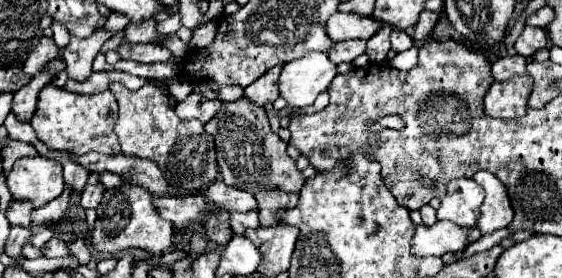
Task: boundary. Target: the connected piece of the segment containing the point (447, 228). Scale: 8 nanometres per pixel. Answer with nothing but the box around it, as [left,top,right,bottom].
[412,220,470,256]

